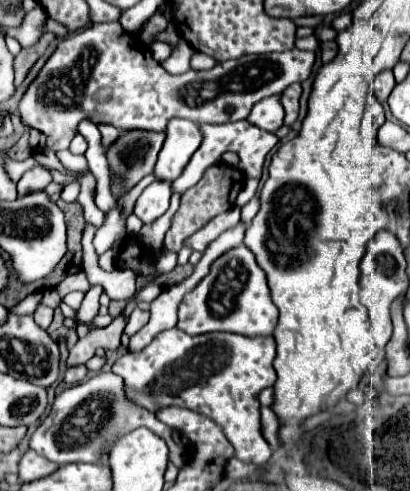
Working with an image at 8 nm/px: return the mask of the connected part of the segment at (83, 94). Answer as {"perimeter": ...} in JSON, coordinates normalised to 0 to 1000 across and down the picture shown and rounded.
{"perimeter":[[[246,45],[222,49],[202,57],[188,69],[173,69],[168,77],[149,81],[129,114],[110,126],[95,155],[80,163],[80,171],[66,179],[61,196],[46,208],[46,236],[51,244],[105,269],[120,285],[124,305],[159,305],[168,301],[173,281],[183,277],[188,253],[202,240],[227,244],[232,253],[261,248],[276,253],[290,265],[402,265],[407,248],[422,236],[446,236],[471,248],[578,248],[607,236],[622,208],[685,191],[705,171],[715,167],[744,167],[759,151],[768,126],[768,106],[739,106],[739,102],[700,102],[700,106],[671,106],[671,110],[637,110],[637,114],[593,114],[578,122],[534,126],[515,143],[461,143],[451,151],[422,155],[388,126],[373,122],[368,102],[339,86],[334,73],[315,73],[305,57],[290,45]]]}

